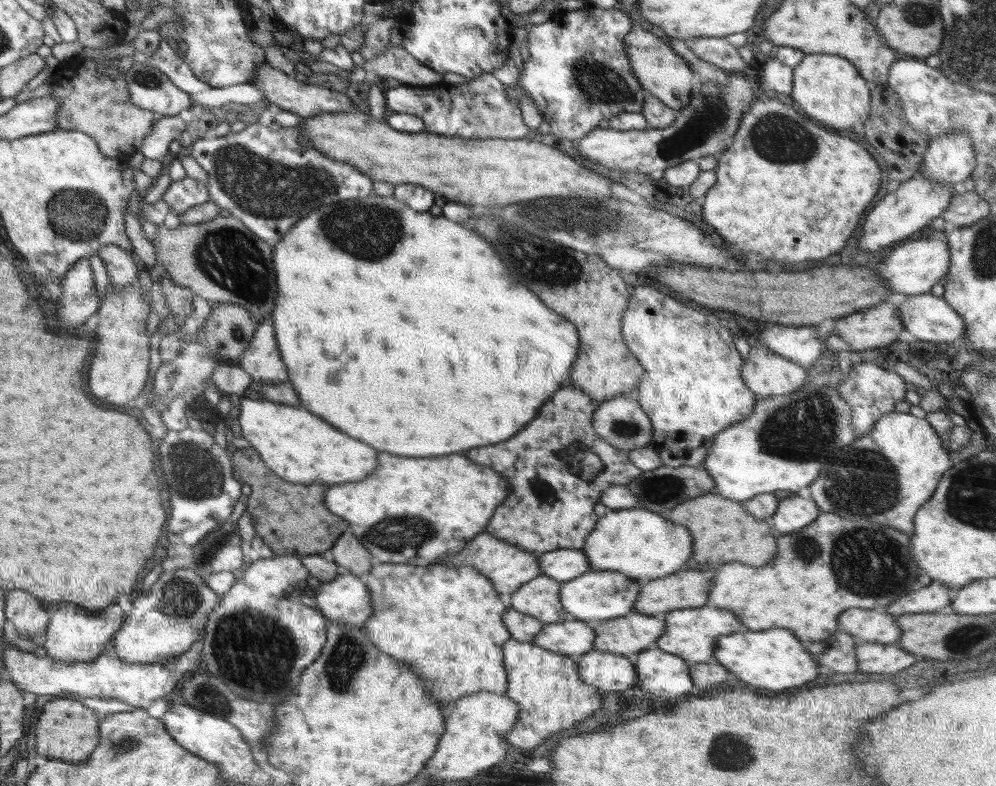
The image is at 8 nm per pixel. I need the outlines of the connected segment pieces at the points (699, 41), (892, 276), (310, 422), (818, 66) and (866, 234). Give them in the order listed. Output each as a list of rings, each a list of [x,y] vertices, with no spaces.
[[[694,37],[686,39],[686,43],[700,60],[712,66],[726,71],[744,71],[749,66],[738,54],[737,48],[728,43],[725,37]]]
[[[937,235],[896,246],[877,264],[876,272],[886,282],[890,292],[905,296],[918,295],[930,292],[934,284],[947,276],[950,263],[950,246],[942,236]]]
[[[242,396],[239,411],[237,419],[242,436],[260,453],[260,458],[270,471],[286,481],[303,485],[341,485],[366,478],[378,468],[376,448],[346,436],[344,431],[336,430],[306,408],[294,408],[264,398],[250,399]]]
[[[805,54],[800,64],[793,68],[793,90],[790,95],[797,109],[816,119],[823,126],[832,126],[836,130],[852,128],[856,122],[866,122],[871,110],[871,85],[858,72],[858,69],[847,58],[837,54]]]
[[[922,173],[912,174],[910,179],[900,183],[894,192],[888,192],[876,208],[866,216],[864,228],[862,228],[862,238],[860,238],[859,248],[864,252],[882,254],[888,246],[906,238],[916,232],[922,226],[932,223],[935,218],[941,217],[944,210],[950,206],[950,200],[955,191],[952,185],[940,183],[936,179],[928,179]]]

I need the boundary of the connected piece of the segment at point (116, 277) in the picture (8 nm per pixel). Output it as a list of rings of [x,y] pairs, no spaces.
[[[116,244],[103,246],[97,253],[104,261],[110,285],[122,287],[137,280],[138,268],[132,259],[131,252],[128,252]]]

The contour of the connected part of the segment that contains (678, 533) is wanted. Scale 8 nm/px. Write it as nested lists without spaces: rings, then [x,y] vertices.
[[[640,507],[608,511],[598,519],[581,549],[588,557],[590,571],[617,570],[640,582],[679,571],[693,555],[692,536],[686,527],[674,524],[656,511]]]

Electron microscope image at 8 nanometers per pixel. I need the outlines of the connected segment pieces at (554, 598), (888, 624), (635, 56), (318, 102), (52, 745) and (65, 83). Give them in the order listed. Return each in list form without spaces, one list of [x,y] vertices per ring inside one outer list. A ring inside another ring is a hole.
[[[541,574],[514,591],[508,598],[508,604],[544,624],[562,622],[569,616],[560,603],[560,588],[561,583]]]
[[[880,608],[844,610],[838,618],[838,630],[846,630],[866,643],[896,643],[902,636],[896,618]]]
[[[631,17],[630,20],[632,20],[632,30],[624,38],[624,51],[626,51],[626,57],[632,65],[636,79],[646,93],[658,97],[665,106],[676,111],[680,110],[689,103],[689,98],[698,81],[690,62],[678,55],[672,46],[654,35],[652,31],[644,30]]]
[[[268,63],[260,64],[256,72],[257,74],[252,84],[263,91],[266,102],[268,104],[278,105],[284,111],[293,112],[302,118],[322,114],[348,113],[352,111],[352,106],[356,105],[348,96],[332,90],[329,86],[314,86],[309,83],[303,84],[298,82],[294,76],[289,77]]]
[[[58,698],[48,702],[42,712],[44,714],[39,716],[35,730],[37,754],[68,763],[88,761],[96,746],[100,745],[100,723],[94,710],[86,707],[79,698]]]
[[[84,56],[62,61],[51,76],[53,90],[50,96],[61,100],[56,118],[59,129],[84,131],[96,140],[102,154],[108,158],[118,157],[126,163],[140,152],[156,119],[150,110],[131,102],[125,76],[133,60],[124,57],[116,58],[114,62],[114,65],[106,66],[101,59]]]

